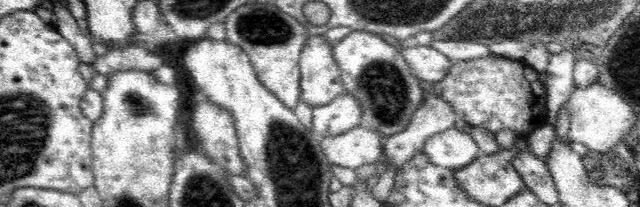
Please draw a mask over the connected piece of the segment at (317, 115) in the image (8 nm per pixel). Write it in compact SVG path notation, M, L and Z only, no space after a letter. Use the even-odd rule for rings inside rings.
M349 93L341 94L330 104L313 108L312 133L319 139L343 134L359 125L361 107Z

